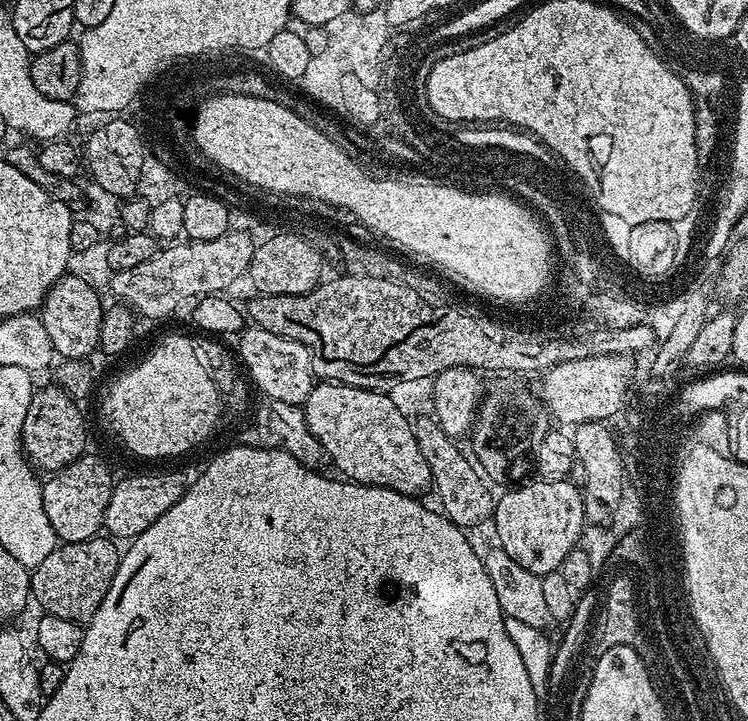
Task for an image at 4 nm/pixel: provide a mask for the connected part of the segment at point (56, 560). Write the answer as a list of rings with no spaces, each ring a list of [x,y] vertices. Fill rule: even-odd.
[[[104,534],[91,536],[86,542],[61,543],[37,568],[30,572],[30,596],[44,607],[43,611],[54,618],[66,618],[66,622],[84,626],[92,615],[102,606],[102,598],[106,598],[106,590],[110,590],[110,582],[114,582],[114,574],[120,565],[121,549],[115,539]]]

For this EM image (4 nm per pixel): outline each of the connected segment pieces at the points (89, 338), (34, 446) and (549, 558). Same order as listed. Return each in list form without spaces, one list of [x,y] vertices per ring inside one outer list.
[[[65,274],[52,285],[44,303],[38,309],[42,326],[46,326],[46,334],[50,334],[53,353],[66,360],[88,360],[91,352],[99,349],[99,331],[106,311],[100,305],[100,296],[80,276]]]
[[[59,386],[51,387],[52,388],[37,387],[35,391],[33,391],[32,401],[30,402],[30,410],[26,410],[26,422],[22,422],[22,430],[20,431],[20,442],[24,446],[25,457],[27,457],[27,459],[31,461],[31,463],[35,465],[35,467],[39,469],[41,473],[44,474],[51,474],[53,472],[57,472],[58,470],[62,470],[66,466],[70,466],[70,462],[74,462],[79,456],[85,455],[86,448],[84,448],[84,443],[86,443],[88,440],[87,434],[84,433],[84,416],[82,413],[80,413],[81,405],[77,403],[77,401],[70,399]]]
[[[536,478],[533,481],[533,484],[524,482],[519,486],[509,487],[501,496],[499,493],[490,519],[498,528],[498,535],[501,538],[500,548],[506,550],[506,554],[510,554],[510,558],[514,558],[518,566],[526,566],[530,574],[542,578],[551,572],[559,572],[566,556],[581,543],[586,531],[584,498],[581,489],[577,485],[575,488],[571,479],[544,481]]]

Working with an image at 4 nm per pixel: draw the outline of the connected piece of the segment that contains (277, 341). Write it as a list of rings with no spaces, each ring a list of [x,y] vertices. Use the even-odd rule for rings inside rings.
[[[253,324],[242,330],[238,340],[239,361],[262,392],[261,395],[267,399],[302,406],[309,397],[310,390],[316,385],[316,375],[309,351],[300,342],[262,330],[261,327]]]

